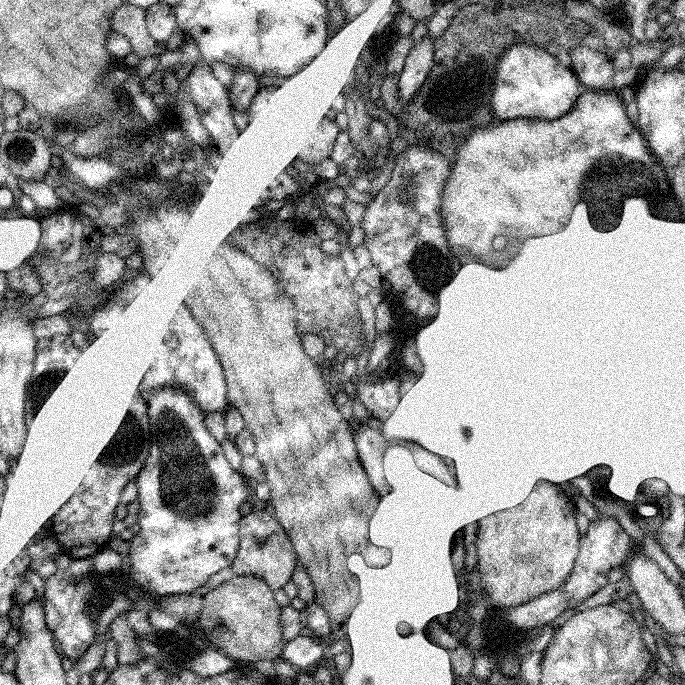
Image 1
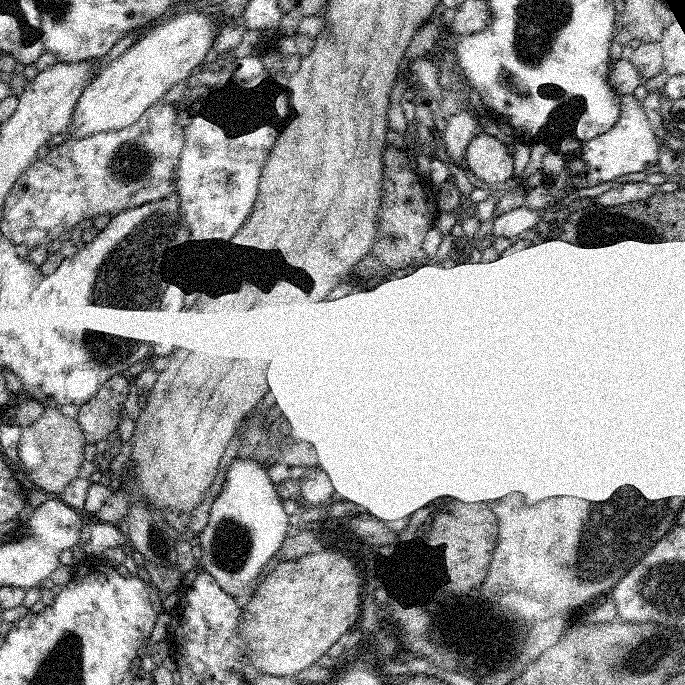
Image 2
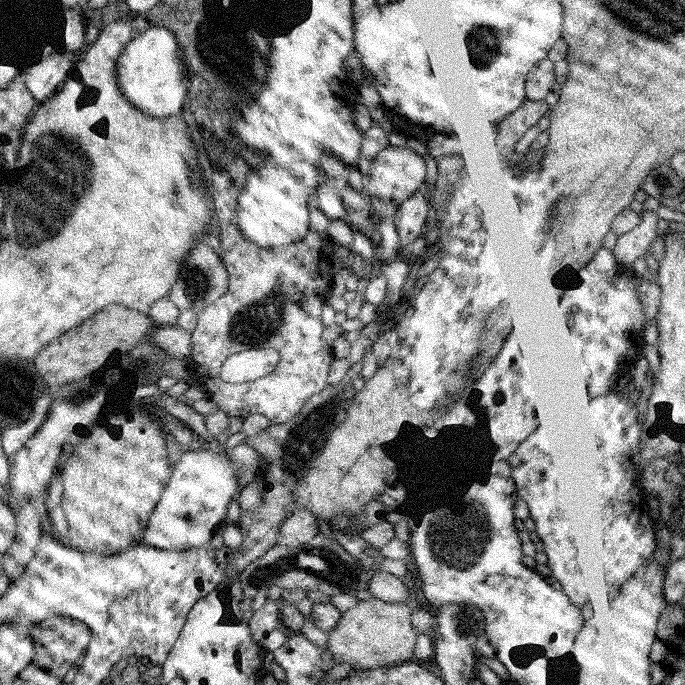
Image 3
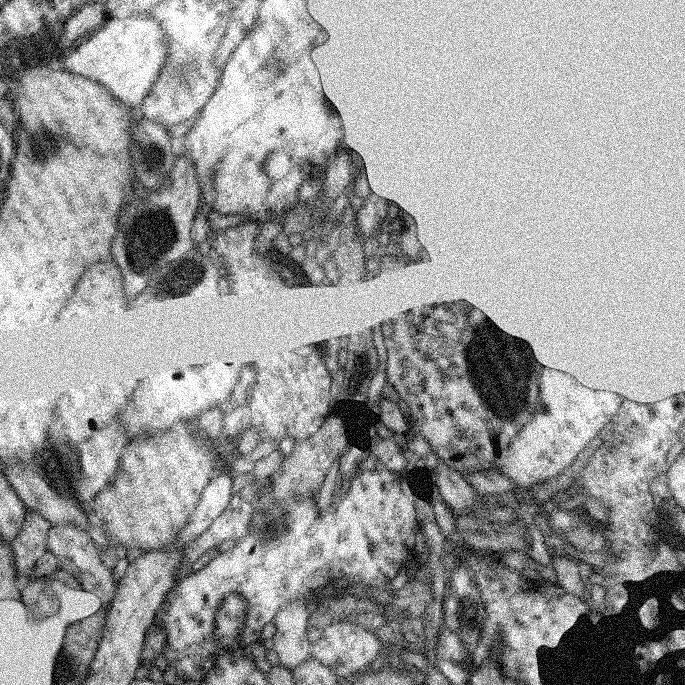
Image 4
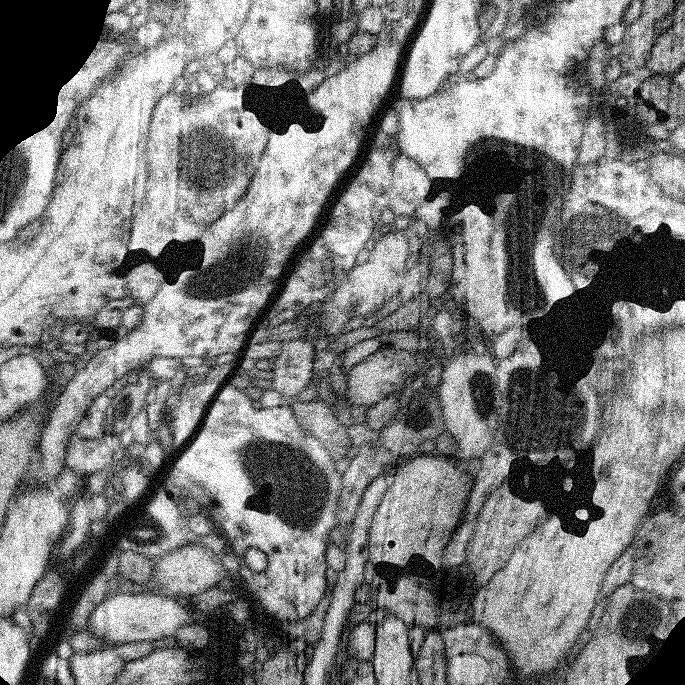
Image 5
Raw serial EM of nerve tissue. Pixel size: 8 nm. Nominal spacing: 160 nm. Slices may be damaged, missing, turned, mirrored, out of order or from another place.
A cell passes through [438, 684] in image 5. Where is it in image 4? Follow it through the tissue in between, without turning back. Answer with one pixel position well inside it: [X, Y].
[30, 544]

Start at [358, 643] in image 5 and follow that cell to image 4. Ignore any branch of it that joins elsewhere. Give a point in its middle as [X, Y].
[71, 546]

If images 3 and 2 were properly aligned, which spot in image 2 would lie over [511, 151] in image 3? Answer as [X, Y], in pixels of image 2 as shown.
[425, 77]

